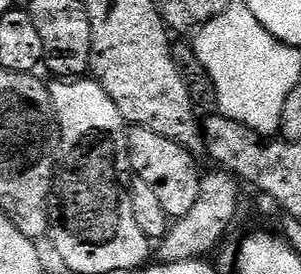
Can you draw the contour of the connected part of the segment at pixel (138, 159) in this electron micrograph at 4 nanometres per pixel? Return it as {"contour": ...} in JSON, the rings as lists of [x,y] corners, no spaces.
{"contour":[[[139,125],[127,132],[126,146],[133,176],[144,179],[144,183],[152,187],[160,207],[164,207],[171,219],[188,215],[188,211],[192,211],[192,206],[196,204],[196,195],[200,195],[202,182],[198,165],[194,162],[195,154],[180,143],[172,143],[172,139],[164,139],[164,135],[156,135],[156,131],[148,131]]]}

